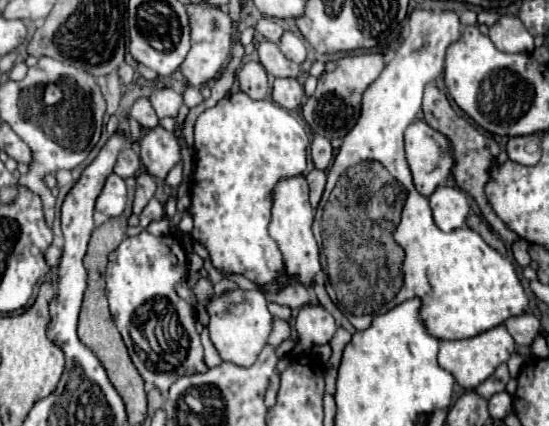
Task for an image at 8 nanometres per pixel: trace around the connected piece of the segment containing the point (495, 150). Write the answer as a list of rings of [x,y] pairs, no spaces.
[[[430,83],[430,87],[426,87],[426,91],[424,91],[422,111],[424,111],[424,121],[426,121],[430,127],[442,131],[442,133],[450,139],[450,143],[452,143],[454,159],[456,159],[456,165],[454,165],[452,175],[454,175],[454,179],[456,179],[456,185],[458,185],[462,191],[466,191],[470,197],[474,197],[474,201],[478,203],[480,211],[482,211],[482,217],[484,217],[484,219],[488,221],[488,225],[502,237],[502,241],[504,241],[506,245],[512,245],[514,241],[518,241],[520,237],[518,237],[514,231],[510,231],[510,229],[500,221],[500,217],[494,213],[494,209],[490,207],[490,203],[488,203],[488,199],[486,199],[486,195],[484,195],[484,187],[486,187],[486,183],[490,181],[490,169],[492,169],[492,165],[494,165],[494,161],[496,161],[496,157],[498,157],[498,153],[500,153],[498,143],[496,143],[492,137],[482,135],[474,125],[470,125],[464,117],[460,117],[460,115],[452,109],[448,97],[446,97],[434,83]]]

